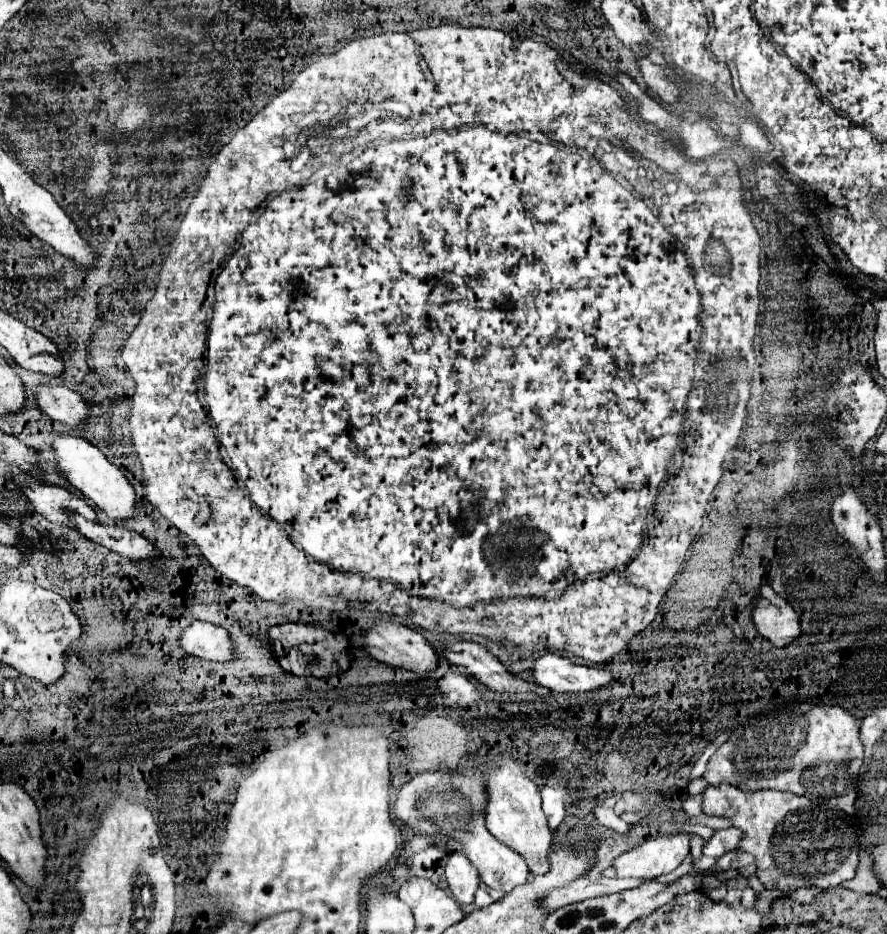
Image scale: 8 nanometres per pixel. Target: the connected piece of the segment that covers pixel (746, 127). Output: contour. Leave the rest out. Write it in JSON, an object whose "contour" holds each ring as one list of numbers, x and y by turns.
{"contour":[[740,121,740,141,748,147,758,149,760,153,766,153,772,149,764,131,754,121]]}

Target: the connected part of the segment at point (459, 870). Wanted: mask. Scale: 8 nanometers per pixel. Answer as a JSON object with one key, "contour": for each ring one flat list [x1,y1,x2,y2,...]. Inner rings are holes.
{"contour":[[454,853,450,857,446,865,446,879,454,899,460,905,470,907,474,901,474,893,480,885,480,875,478,875,478,869,466,859,466,855]]}

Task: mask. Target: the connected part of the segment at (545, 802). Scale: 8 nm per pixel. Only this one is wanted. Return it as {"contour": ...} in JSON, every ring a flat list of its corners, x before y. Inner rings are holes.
{"contour":[[542,787,542,807,548,819,548,827,556,829,564,819,564,809,566,809,564,793,556,787]]}

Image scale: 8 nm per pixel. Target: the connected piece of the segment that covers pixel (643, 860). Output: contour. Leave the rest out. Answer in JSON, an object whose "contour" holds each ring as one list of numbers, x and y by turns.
{"contour":[[690,833,650,837,614,861,618,877,660,877,690,855]]}

